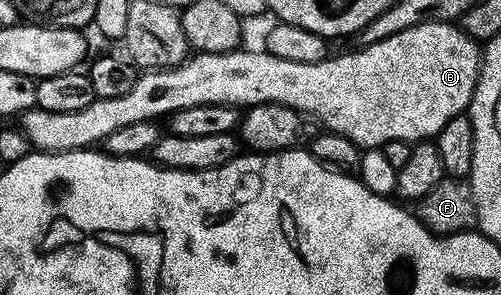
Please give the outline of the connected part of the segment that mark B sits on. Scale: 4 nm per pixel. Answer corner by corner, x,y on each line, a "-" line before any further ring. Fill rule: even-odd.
419,23
415,27
407,27
407,31
399,31
399,35
391,35
379,43
371,43
365,49
352,52
342,57
329,55
316,63
291,63
291,59
279,59
264,51
252,53
248,47
234,49
231,53
193,53
170,69
142,72
127,95
119,95
115,99
96,98
80,111
29,109
20,114
19,128
34,150
66,153
100,146
105,137
111,135
111,131
119,131
119,127
165,119
187,107
248,107
259,103
279,103
297,109
303,115
312,115
328,132
351,139
362,150
376,149
389,141
416,143
436,138
447,119
455,119
468,110
481,70
478,42
472,41
457,23

